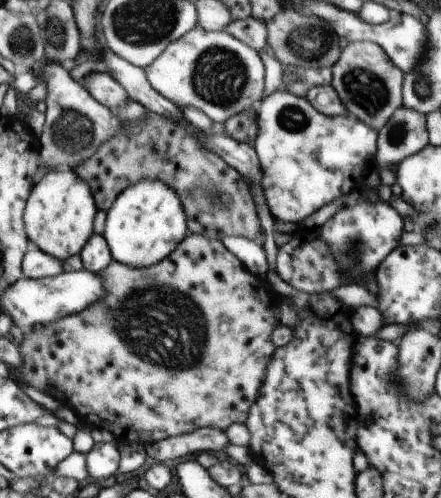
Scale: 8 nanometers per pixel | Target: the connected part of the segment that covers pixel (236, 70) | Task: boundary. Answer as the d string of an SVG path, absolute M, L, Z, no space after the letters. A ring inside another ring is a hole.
M195 26L178 40L171 41L154 64L143 68L150 86L160 92L164 98L174 102L180 108L198 108L213 122L226 122L228 118L255 107L264 98L266 90L265 66L259 52L247 43L240 42L226 31L207 31Z

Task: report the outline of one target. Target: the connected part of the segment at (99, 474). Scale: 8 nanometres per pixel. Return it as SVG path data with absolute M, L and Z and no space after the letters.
M118 441L106 443L94 443L94 448L85 454L88 474L97 482L108 480L118 472L120 450Z

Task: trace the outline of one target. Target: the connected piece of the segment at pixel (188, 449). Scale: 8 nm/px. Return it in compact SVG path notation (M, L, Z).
M202 427L180 436L168 437L145 447L147 456L154 460L172 460L187 455L195 457L199 452L214 453L225 450L230 444L224 431L212 427Z

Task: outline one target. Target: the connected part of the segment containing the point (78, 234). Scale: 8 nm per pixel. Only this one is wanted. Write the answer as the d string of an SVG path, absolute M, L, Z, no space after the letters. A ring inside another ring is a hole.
M58 168L41 175L28 201L27 212L24 213L28 238L40 250L47 251L61 261L68 256L76 256L86 248L84 244L88 244L88 238L92 236L92 220L98 212L98 200L92 196L93 192L90 184L70 168Z

